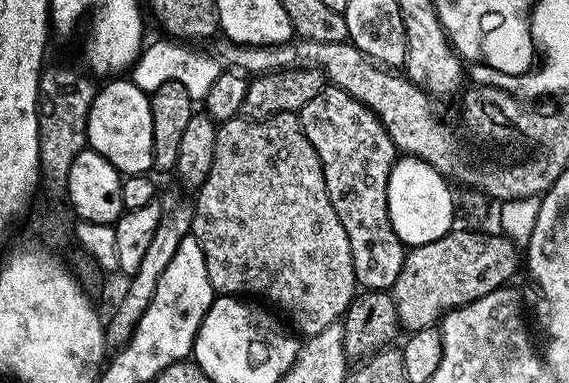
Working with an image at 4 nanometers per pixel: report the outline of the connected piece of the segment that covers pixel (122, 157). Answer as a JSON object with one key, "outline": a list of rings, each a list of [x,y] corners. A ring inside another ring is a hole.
{"outline":[[[114,77],[103,82],[96,101],[88,113],[89,150],[100,153],[123,176],[144,175],[153,168],[152,161],[152,109],[150,97],[126,77]]]}

